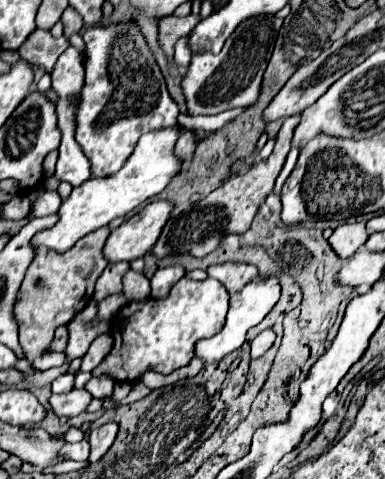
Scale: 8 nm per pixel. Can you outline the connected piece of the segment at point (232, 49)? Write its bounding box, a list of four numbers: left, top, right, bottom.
[182,16,282,116]

